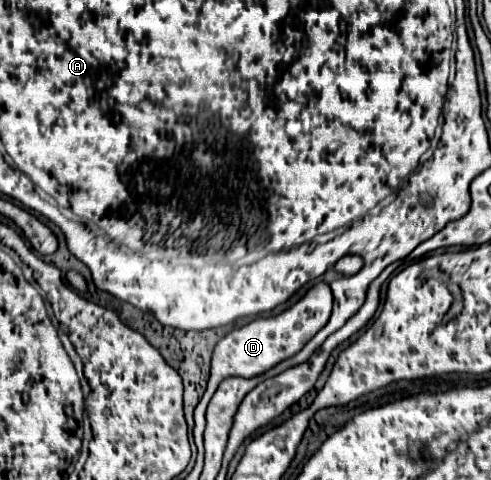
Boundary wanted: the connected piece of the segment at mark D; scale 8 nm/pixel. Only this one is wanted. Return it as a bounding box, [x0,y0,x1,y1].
[193,282,331,442]

